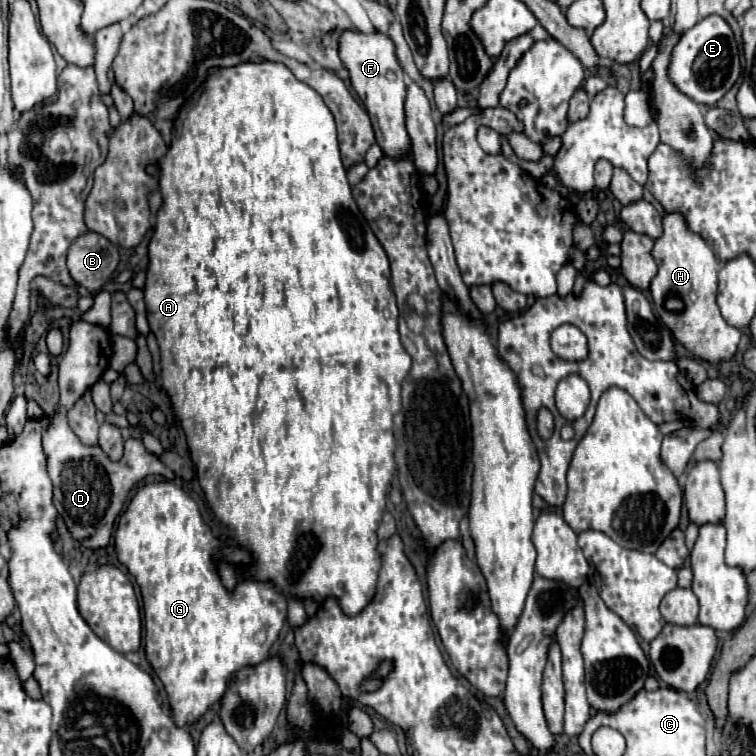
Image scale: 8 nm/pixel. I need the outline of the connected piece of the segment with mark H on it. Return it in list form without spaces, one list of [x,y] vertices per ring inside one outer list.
[[[680,214],[664,216],[664,234],[654,242],[654,260],[658,264],[658,274],[650,284],[654,308],[662,322],[672,330],[674,338],[696,358],[710,364],[722,364],[734,358],[740,330],[722,318],[716,304],[720,262],[702,236],[688,230],[686,220]]]

